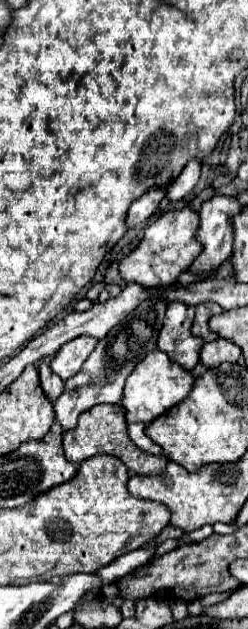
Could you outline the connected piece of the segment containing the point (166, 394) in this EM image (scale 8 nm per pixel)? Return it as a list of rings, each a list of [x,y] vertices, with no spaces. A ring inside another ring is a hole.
[[[161,350],[149,352],[149,356],[145,356],[145,360],[141,360],[133,368],[131,376],[127,376],[121,400],[121,406],[125,408],[125,420],[129,424],[131,422],[149,424],[153,418],[167,412],[167,408],[173,408],[179,400],[183,400],[191,392],[191,386],[193,386],[193,376],[187,370],[183,370],[179,364],[173,364],[169,356],[165,356],[165,352]]]

